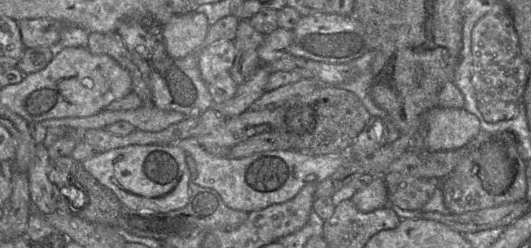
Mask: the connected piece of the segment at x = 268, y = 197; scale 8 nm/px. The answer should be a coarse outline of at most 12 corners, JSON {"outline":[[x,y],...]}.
{"outline":[[194,138],[197,185],[247,213],[292,199],[353,157],[274,150],[232,158]]}

